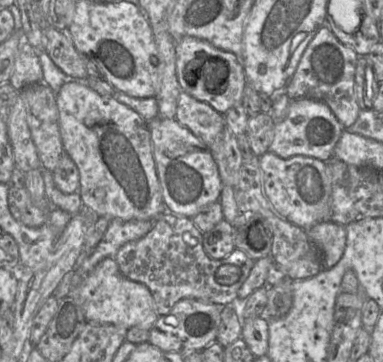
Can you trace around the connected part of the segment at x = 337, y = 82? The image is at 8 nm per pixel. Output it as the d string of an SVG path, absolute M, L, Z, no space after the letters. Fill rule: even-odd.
M323 25L306 47L299 64L285 86L290 100L310 98L324 102L344 129L358 118L360 108L355 94L355 69L359 55L340 42L331 29Z

